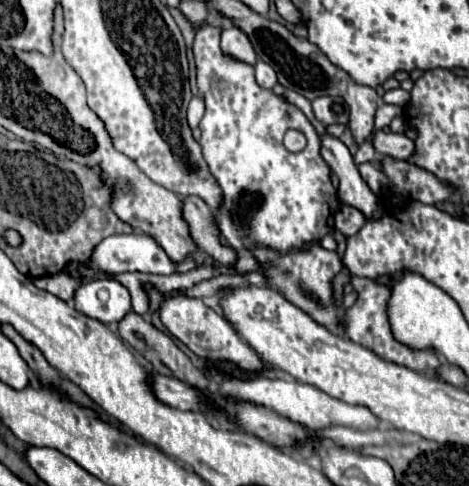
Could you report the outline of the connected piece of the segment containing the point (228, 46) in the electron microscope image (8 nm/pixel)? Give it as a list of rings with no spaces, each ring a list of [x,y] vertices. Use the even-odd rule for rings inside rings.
[[[231,27],[221,33],[221,49],[223,53],[227,53],[227,57],[235,57],[237,61],[243,61],[247,65],[255,65],[257,61],[253,45],[249,43],[247,35],[237,27]]]

